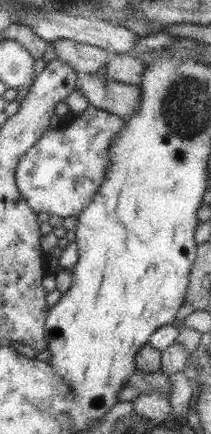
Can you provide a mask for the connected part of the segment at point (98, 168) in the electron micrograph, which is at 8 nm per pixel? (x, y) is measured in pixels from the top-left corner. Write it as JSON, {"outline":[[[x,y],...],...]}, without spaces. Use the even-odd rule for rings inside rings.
{"outline":[[[90,105],[59,129],[47,129],[43,137],[20,157],[16,168],[19,193],[35,213],[78,217],[91,204],[105,177],[106,151],[123,129],[123,119]]]}

